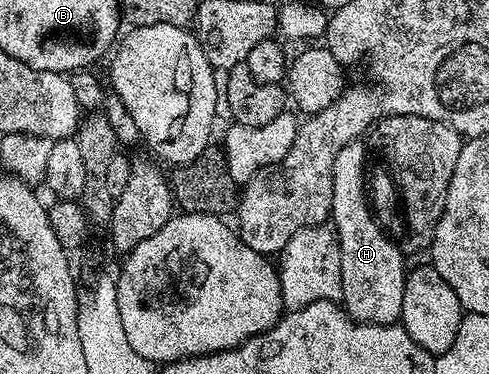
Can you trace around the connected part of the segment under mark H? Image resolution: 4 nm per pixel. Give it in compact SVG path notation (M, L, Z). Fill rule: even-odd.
M364 142L348 143L339 149L333 166L333 184L331 185L331 201L333 214L331 226L337 236L337 244L341 250L341 279L347 284L343 289L341 303L345 312L359 323L395 323L401 318L403 309L404 280L407 274L405 259L401 251L381 232L373 211L369 208L369 199L365 196L365 147ZM352 279L397 279L397 283L365 283L362 287L353 288Z

